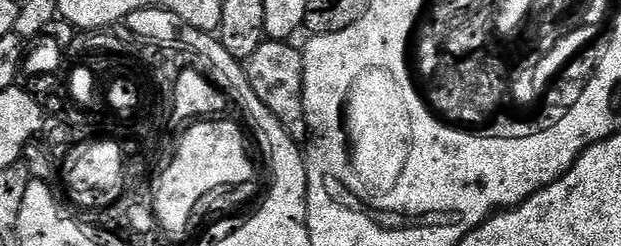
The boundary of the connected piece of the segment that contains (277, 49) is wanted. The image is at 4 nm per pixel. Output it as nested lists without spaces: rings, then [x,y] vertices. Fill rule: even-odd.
[[[264,39],[263,44],[257,46],[257,51],[245,61],[245,67],[249,86],[253,86],[253,94],[257,94],[257,98],[261,98],[261,102],[267,107],[269,114],[273,114],[273,118],[277,118],[277,122],[281,122],[281,126],[294,140],[303,142],[309,136],[307,122],[303,115],[303,53],[293,45],[294,43],[285,40]]]

